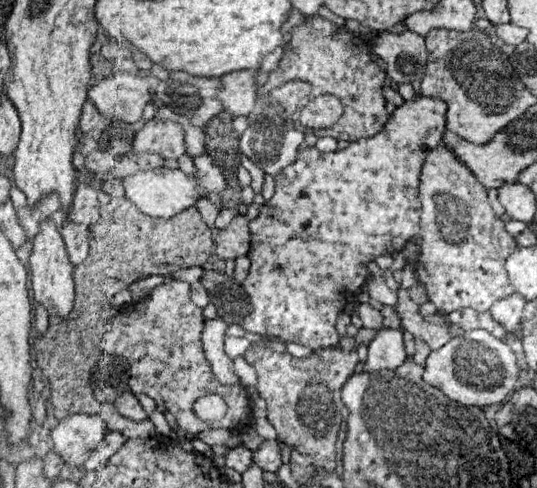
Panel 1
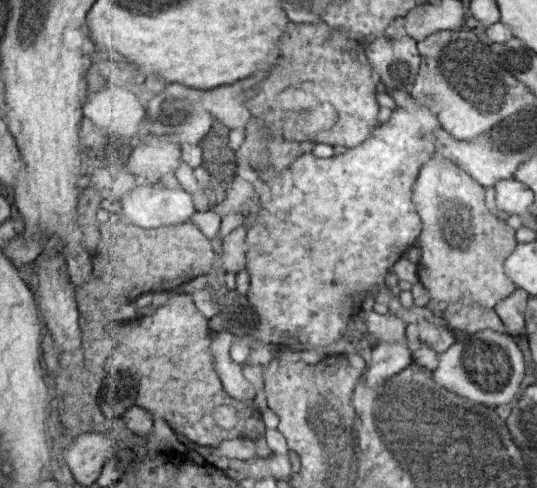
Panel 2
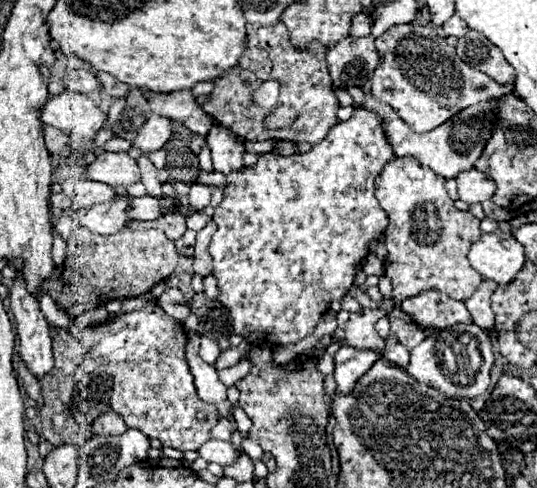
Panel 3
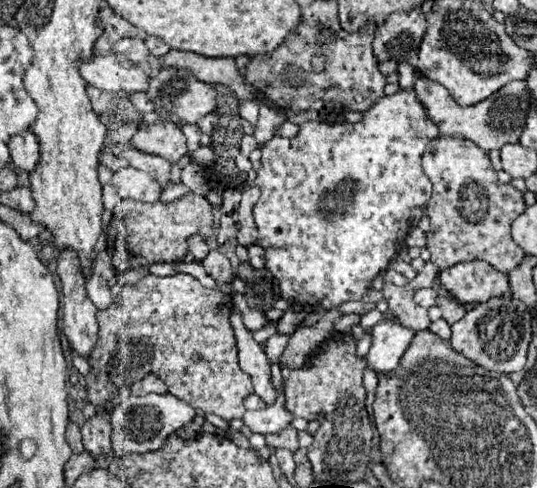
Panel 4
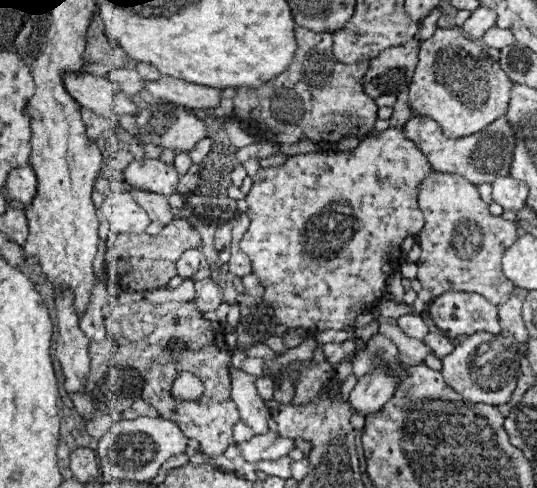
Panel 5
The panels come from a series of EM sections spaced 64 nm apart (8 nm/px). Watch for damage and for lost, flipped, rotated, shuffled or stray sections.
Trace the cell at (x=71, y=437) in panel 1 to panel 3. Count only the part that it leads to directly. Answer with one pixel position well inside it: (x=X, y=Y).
(x=60, y=467)

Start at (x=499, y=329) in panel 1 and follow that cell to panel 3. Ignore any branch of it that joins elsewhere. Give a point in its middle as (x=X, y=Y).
(x=432, y=310)

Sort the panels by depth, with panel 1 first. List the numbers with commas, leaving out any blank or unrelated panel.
1, 2, 3, 4, 5

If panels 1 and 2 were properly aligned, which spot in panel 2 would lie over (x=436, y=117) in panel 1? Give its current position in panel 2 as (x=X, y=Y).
(x=431, y=119)

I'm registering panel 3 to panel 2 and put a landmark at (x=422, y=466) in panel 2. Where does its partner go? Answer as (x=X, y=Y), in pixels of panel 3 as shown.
(x=397, y=461)

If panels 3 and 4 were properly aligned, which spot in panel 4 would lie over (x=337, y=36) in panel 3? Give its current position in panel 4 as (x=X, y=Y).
(x=385, y=7)

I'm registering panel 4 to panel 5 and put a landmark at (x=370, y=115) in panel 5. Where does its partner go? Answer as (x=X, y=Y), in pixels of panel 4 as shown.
(x=377, y=84)

